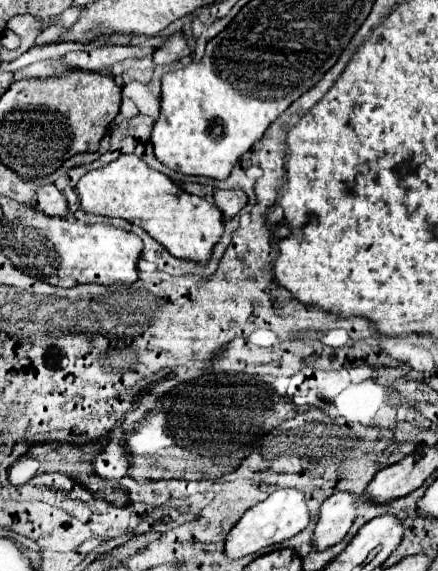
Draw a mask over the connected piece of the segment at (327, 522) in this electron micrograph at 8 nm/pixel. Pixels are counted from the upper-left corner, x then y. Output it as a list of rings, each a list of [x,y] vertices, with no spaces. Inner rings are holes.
[[[347,492],[329,496],[319,508],[319,520],[313,528],[313,548],[317,552],[337,544],[349,532],[357,518],[357,498]]]

